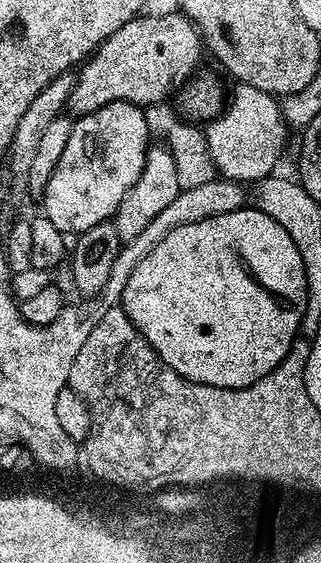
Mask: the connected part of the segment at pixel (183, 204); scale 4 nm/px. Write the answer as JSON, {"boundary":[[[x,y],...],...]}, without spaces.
{"boundary":[[[215,178],[207,184],[199,184],[186,190],[181,189],[179,196],[175,197],[166,208],[162,208],[154,216],[154,219],[150,220],[145,228],[142,228],[138,236],[121,245],[115,256],[114,264],[111,265],[110,276],[107,278],[101,293],[103,295],[116,294],[116,296],[122,296],[125,292],[126,282],[133,274],[137,264],[149,255],[174,228],[181,227],[182,224],[197,223],[198,220],[213,218],[215,215],[224,215],[226,212],[241,209],[245,205],[242,188],[243,185],[239,181]]]}

